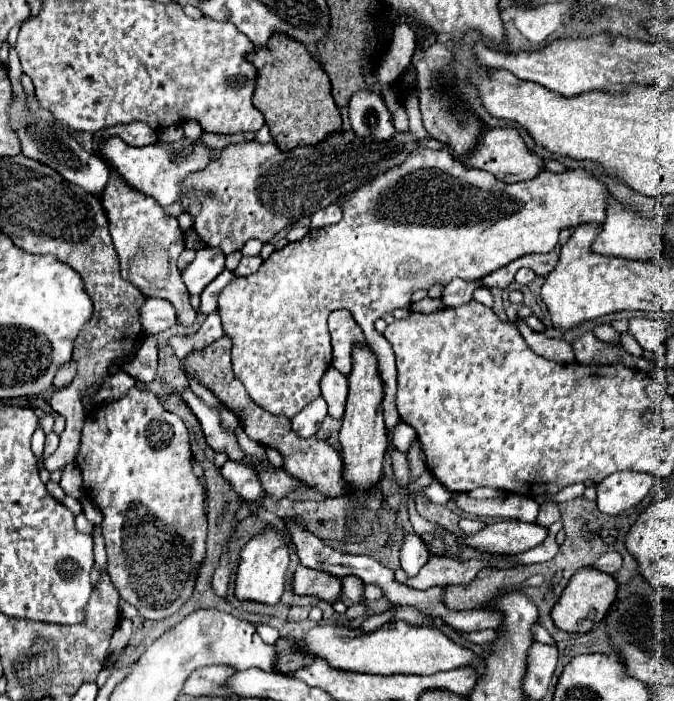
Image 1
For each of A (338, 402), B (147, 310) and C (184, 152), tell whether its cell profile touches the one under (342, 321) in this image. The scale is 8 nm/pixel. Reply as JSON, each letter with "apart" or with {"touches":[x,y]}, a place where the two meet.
{"A":{"touches":[339,370]},"B":"apart","C":"apart"}

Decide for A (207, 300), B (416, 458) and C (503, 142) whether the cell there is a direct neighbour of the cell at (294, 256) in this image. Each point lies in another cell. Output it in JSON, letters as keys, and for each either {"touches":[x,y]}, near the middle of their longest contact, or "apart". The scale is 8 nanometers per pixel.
{"A":{"touches":[221,291]},"B":{"touches":[409,465]},"C":{"touches":[493,174]}}

